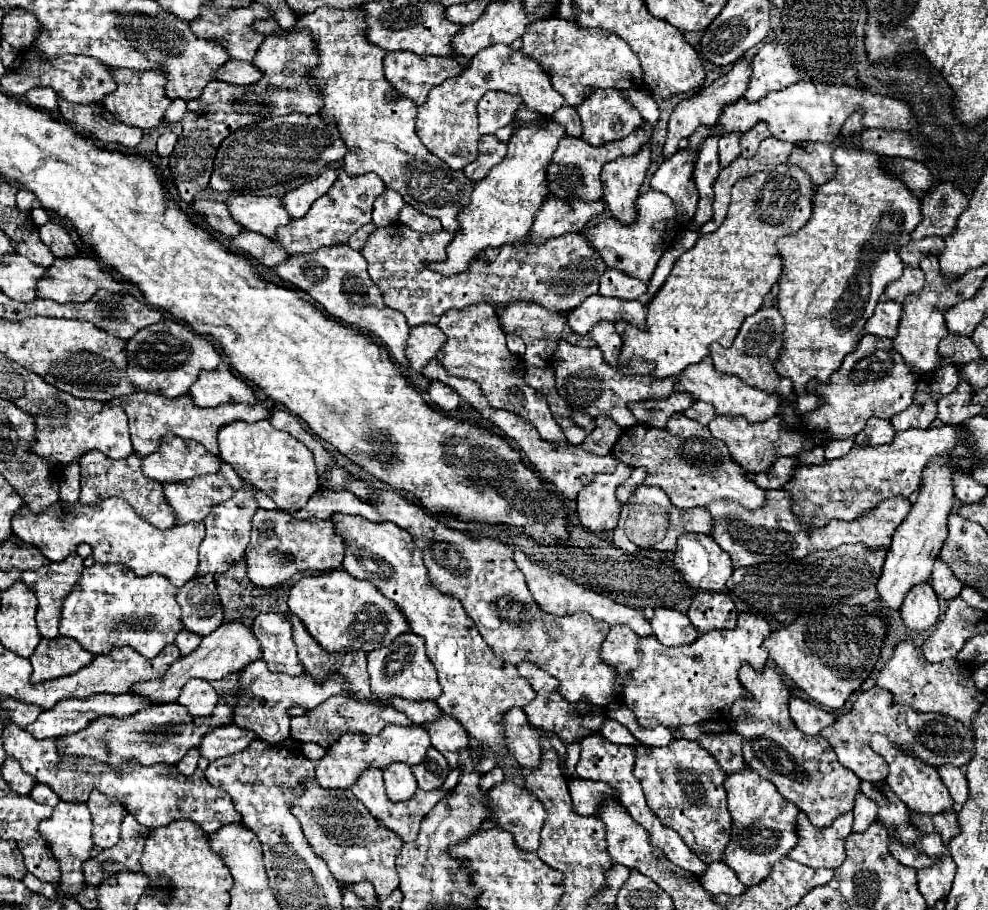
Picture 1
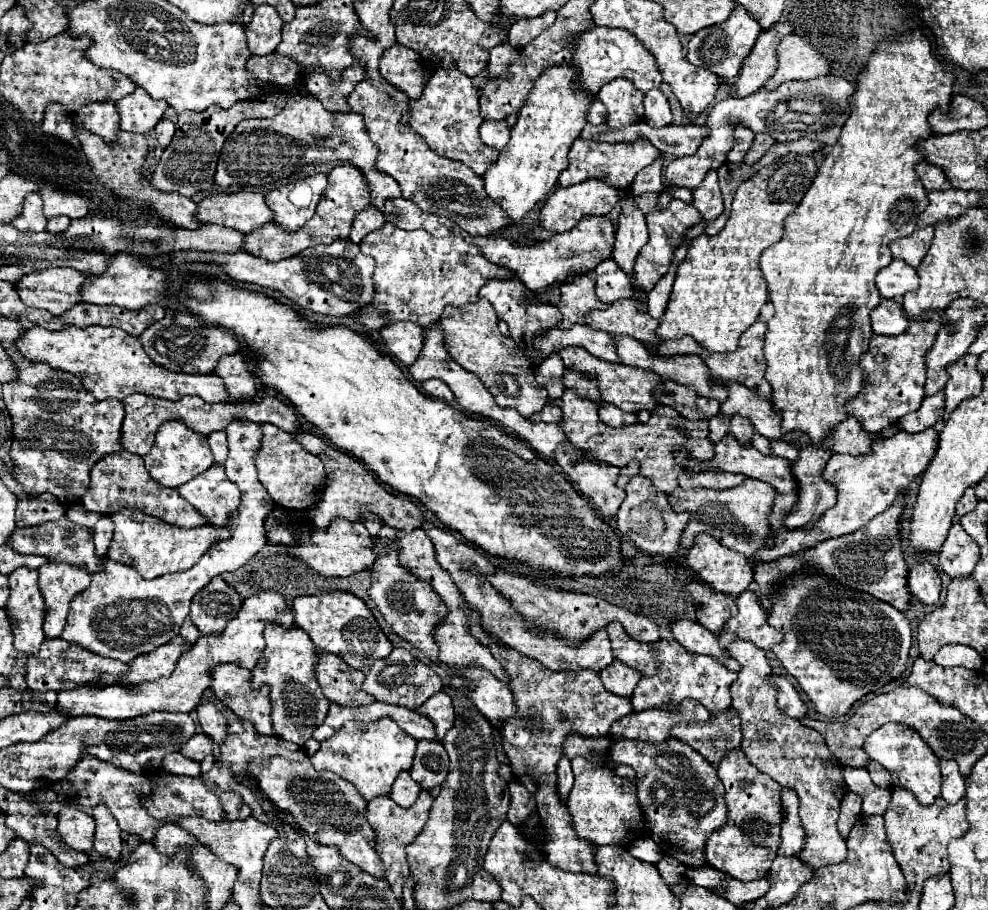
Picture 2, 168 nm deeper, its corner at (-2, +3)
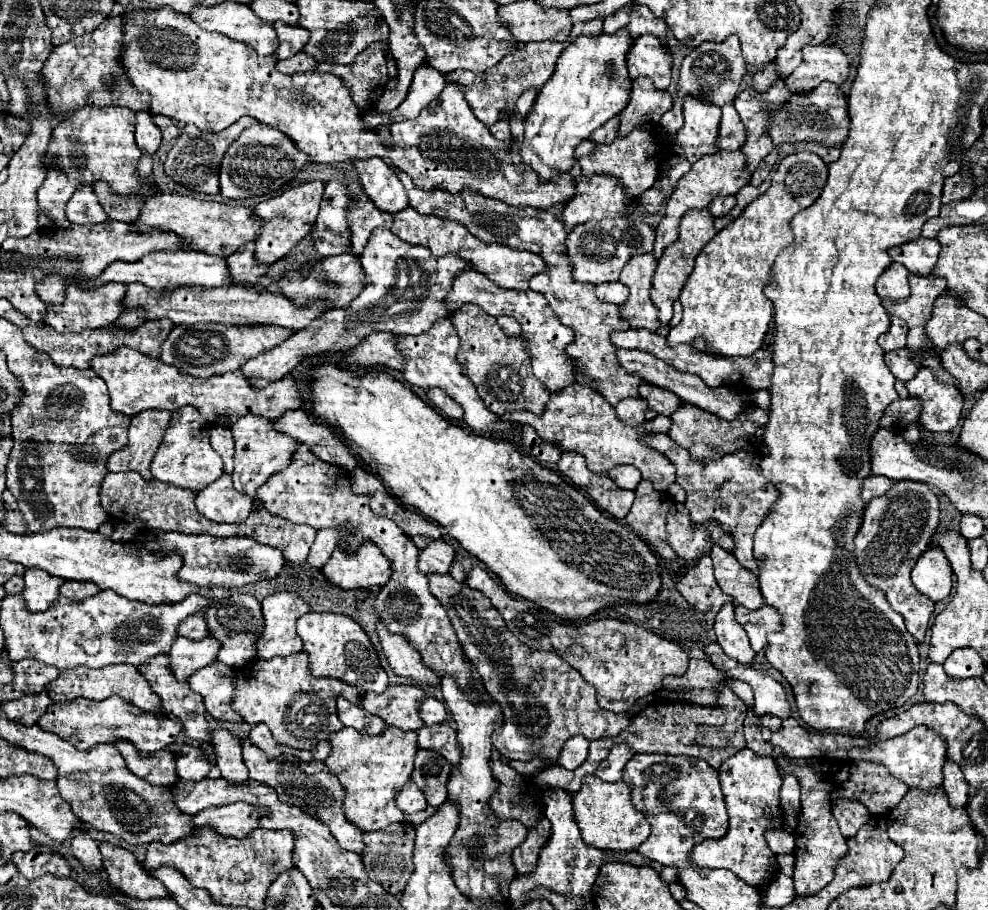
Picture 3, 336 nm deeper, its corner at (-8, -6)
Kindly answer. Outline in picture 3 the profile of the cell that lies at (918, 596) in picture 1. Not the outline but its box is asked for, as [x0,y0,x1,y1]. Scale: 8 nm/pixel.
[911,548,953,602]

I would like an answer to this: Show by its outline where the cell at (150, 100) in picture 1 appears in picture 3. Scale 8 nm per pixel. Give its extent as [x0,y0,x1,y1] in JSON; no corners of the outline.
[135,112,161,156]

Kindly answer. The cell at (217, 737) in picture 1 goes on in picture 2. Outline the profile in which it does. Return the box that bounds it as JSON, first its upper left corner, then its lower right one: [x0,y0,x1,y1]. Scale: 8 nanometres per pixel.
[181,733,213,761]

